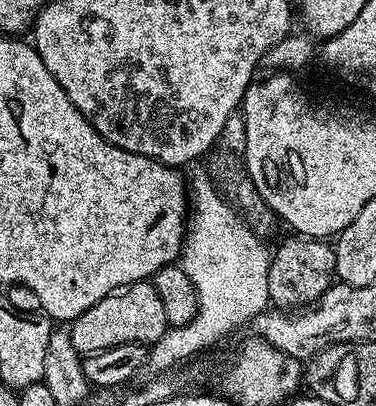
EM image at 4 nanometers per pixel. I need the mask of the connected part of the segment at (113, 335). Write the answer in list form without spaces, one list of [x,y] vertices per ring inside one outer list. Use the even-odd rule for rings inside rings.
[[[137,280],[134,284],[107,294],[107,298],[99,298],[99,302],[91,306],[91,310],[83,310],[83,314],[72,321],[71,335],[75,350],[88,354],[124,344],[152,346],[170,326],[167,314],[163,314],[163,302],[159,302],[159,294],[153,283],[149,280]]]

